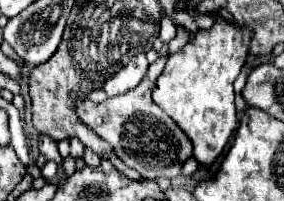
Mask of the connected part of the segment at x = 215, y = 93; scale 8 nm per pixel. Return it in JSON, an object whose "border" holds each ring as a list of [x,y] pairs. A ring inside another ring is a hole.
{"border":[[[217,16],[209,30],[199,30],[193,42],[167,58],[165,70],[155,82],[153,102],[167,116],[171,116],[191,140],[193,158],[205,168],[219,158],[231,134],[238,128],[233,82],[247,60],[249,42],[251,32],[247,28],[241,30],[239,26],[229,24]]]}

